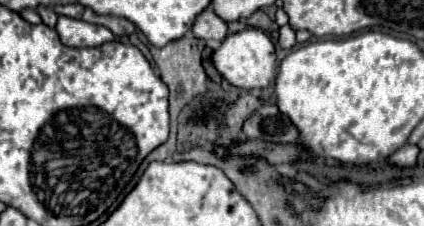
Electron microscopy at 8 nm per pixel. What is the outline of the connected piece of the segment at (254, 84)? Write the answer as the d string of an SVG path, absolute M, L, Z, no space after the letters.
M243 29L227 35L219 45L219 49L213 51L211 61L215 69L221 73L221 77L227 79L233 87L245 89L245 91L263 89L263 87L269 87L275 75L275 45L261 29Z

